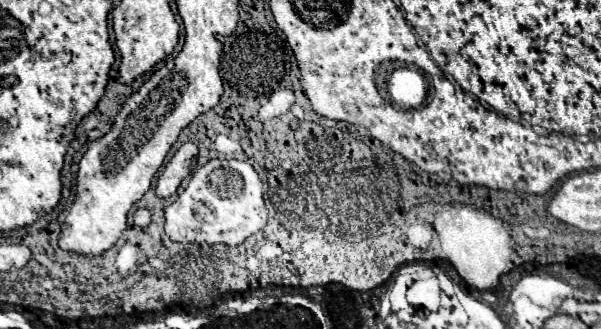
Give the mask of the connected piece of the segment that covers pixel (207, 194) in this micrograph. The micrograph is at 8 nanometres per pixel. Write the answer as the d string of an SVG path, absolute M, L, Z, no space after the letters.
M212 159L202 165L178 199L164 209L164 215L164 231L172 241L224 243L230 247L244 243L268 221L262 199L262 181L250 163L238 159Z

